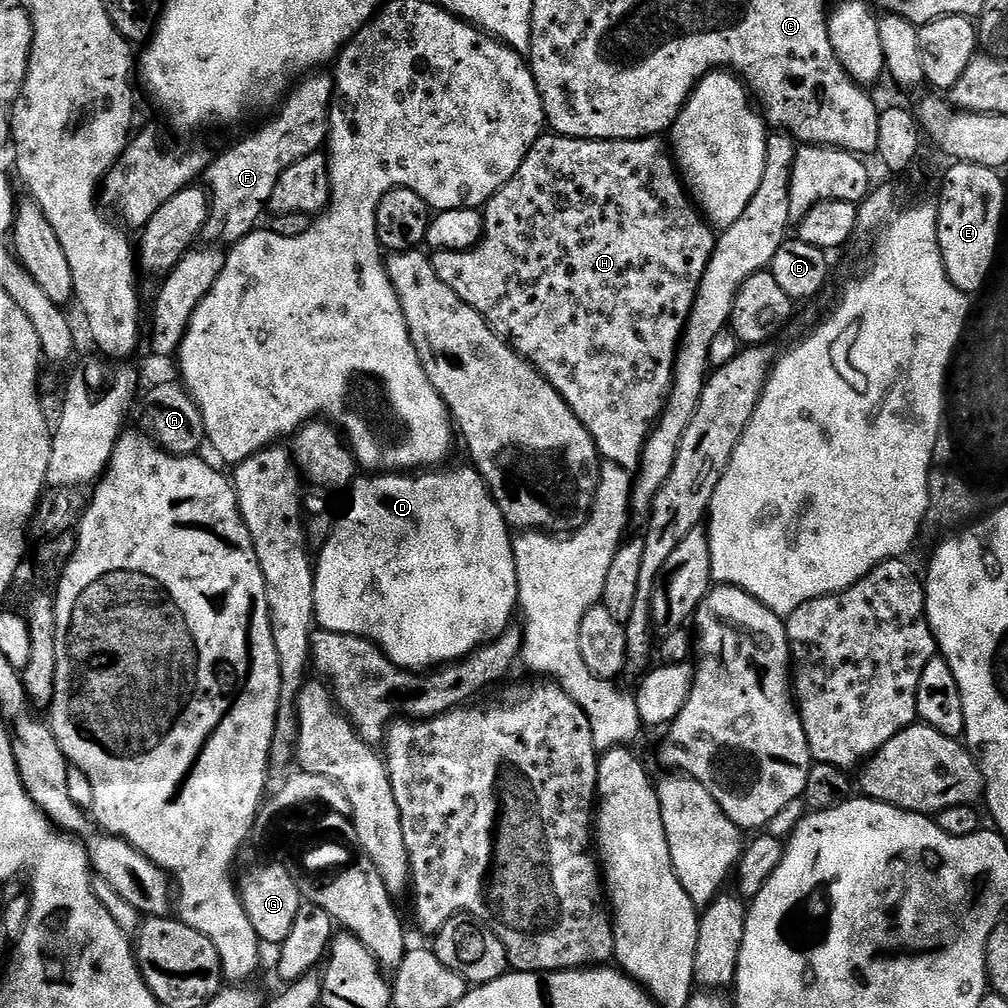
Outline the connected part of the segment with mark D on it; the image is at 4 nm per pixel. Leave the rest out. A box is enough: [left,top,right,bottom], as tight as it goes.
[314,466,519,670]

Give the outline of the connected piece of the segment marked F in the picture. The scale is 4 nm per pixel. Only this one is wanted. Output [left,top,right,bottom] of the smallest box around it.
[202,74,334,246]

